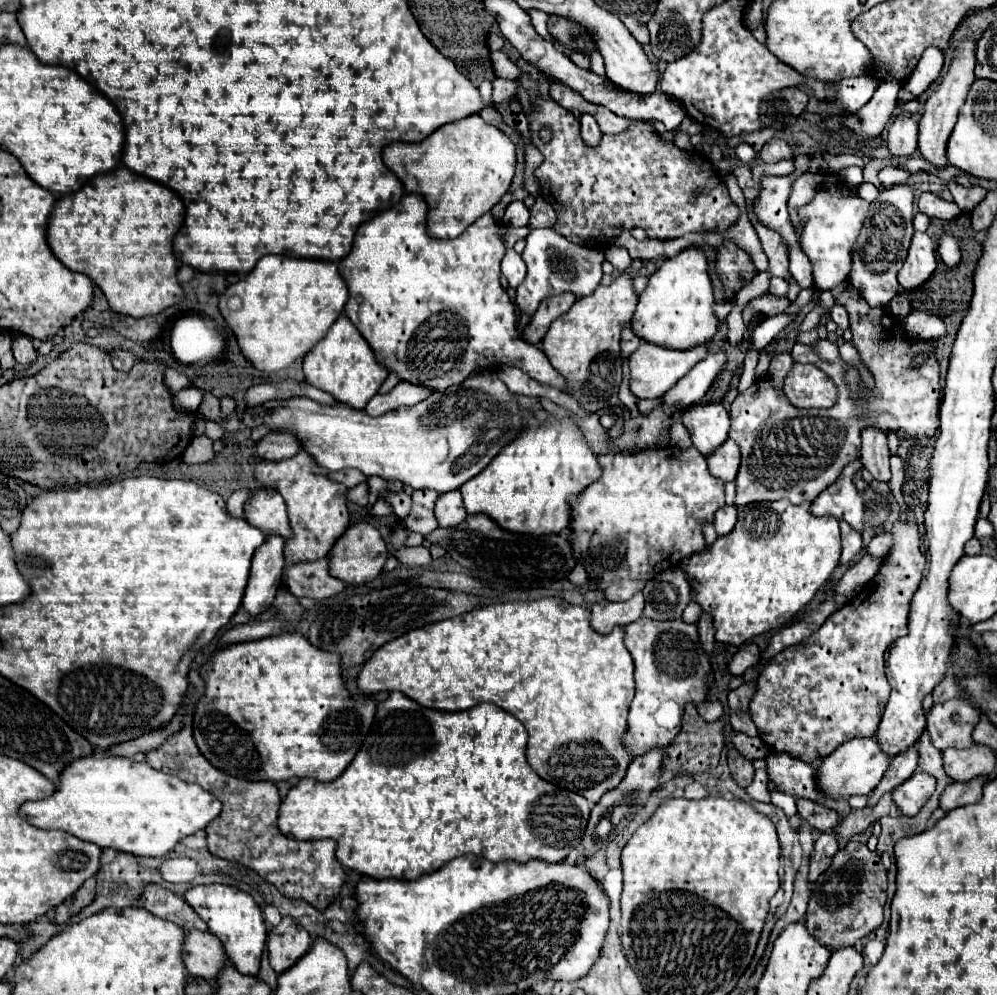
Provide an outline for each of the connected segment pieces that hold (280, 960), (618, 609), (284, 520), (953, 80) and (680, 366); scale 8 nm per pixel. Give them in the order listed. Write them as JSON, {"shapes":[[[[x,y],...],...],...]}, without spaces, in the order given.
{"shapes":[[[[285,916],[279,926],[275,926],[267,936],[267,948],[269,948],[269,962],[271,968],[281,974],[287,968],[291,968],[303,954],[311,948],[311,936],[309,932],[293,918]]],[[[637,592],[627,602],[597,602],[591,606],[591,626],[599,634],[609,634],[613,626],[627,626],[643,614],[643,594]]],[[[255,488],[245,504],[245,520],[265,534],[275,532],[283,538],[291,536],[287,506],[277,490]]],[[[961,42],[959,50],[957,50],[957,56],[947,72],[947,76],[943,78],[943,82],[937,86],[937,92],[925,102],[925,112],[919,120],[919,152],[923,154],[923,158],[937,170],[941,168],[947,168],[949,162],[947,162],[947,140],[949,140],[949,134],[957,122],[957,114],[965,102],[965,96],[975,80],[975,74],[973,74],[973,68],[975,68],[975,50],[973,50],[973,42]]],[[[641,342],[639,348],[629,356],[629,390],[635,398],[661,398],[669,388],[677,384],[701,358],[707,356],[707,346],[697,346],[691,350],[667,350],[663,346],[653,346]]]]}

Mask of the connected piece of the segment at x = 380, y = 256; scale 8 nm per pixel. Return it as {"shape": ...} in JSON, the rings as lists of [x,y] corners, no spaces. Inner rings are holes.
{"shape":[[[405,194],[393,208],[361,224],[357,228],[351,254],[337,262],[339,274],[349,290],[345,316],[363,334],[379,364],[383,364],[389,372],[395,372],[399,380],[433,392],[443,392],[449,386],[461,384],[477,368],[489,370],[499,368],[501,364],[517,366],[533,380],[563,390],[565,380],[551,366],[543,350],[521,340],[515,306],[499,284],[499,264],[505,256],[501,240],[503,226],[495,222],[491,214],[485,214],[461,236],[453,240],[435,240],[427,236],[425,216],[425,200],[419,194]]]}

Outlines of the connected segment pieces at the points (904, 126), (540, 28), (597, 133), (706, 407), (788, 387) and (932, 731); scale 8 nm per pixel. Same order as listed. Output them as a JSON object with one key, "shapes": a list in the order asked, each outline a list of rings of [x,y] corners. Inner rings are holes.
{"shapes":[[[[899,116],[889,126],[887,148],[893,156],[911,156],[917,150],[917,118]]],[[[527,10],[527,14],[531,16],[531,22],[533,22],[535,30],[537,30],[543,38],[547,38],[547,40],[553,42],[553,38],[551,38],[549,32],[547,32],[547,14],[545,14],[545,12],[539,12],[539,10]]],[[[581,114],[581,136],[589,146],[597,146],[601,142],[601,130],[591,114]]],[[[721,402],[691,406],[681,414],[681,422],[689,430],[693,446],[703,456],[709,456],[729,438],[731,420]]],[[[793,364],[783,392],[795,408],[829,408],[837,402],[837,386],[813,364]]],[[[953,698],[933,704],[933,708],[927,712],[927,732],[933,746],[941,752],[945,748],[969,748],[973,746],[971,734],[979,718],[981,712],[965,698]]]]}

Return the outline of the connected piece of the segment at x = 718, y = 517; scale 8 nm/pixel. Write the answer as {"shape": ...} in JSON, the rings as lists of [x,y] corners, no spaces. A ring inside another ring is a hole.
{"shape":[[[723,506],[715,512],[715,530],[719,536],[725,536],[733,530],[737,522],[737,508],[735,506]]]}

